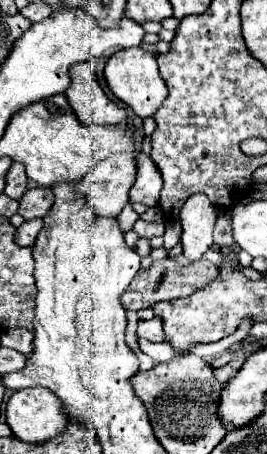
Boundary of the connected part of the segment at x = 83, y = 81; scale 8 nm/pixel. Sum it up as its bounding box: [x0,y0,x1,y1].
[65,62,127,126]

